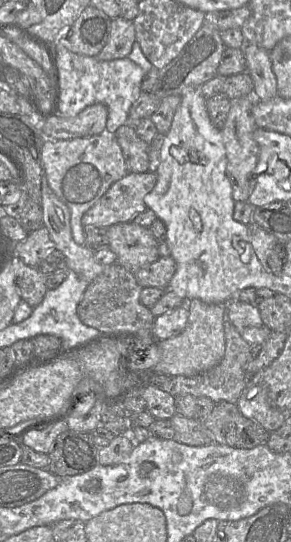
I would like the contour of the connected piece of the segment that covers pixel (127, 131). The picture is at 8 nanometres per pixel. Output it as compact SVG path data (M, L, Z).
M123 125L113 135L125 160L128 173L144 173L149 169L149 144L136 134L134 125Z

